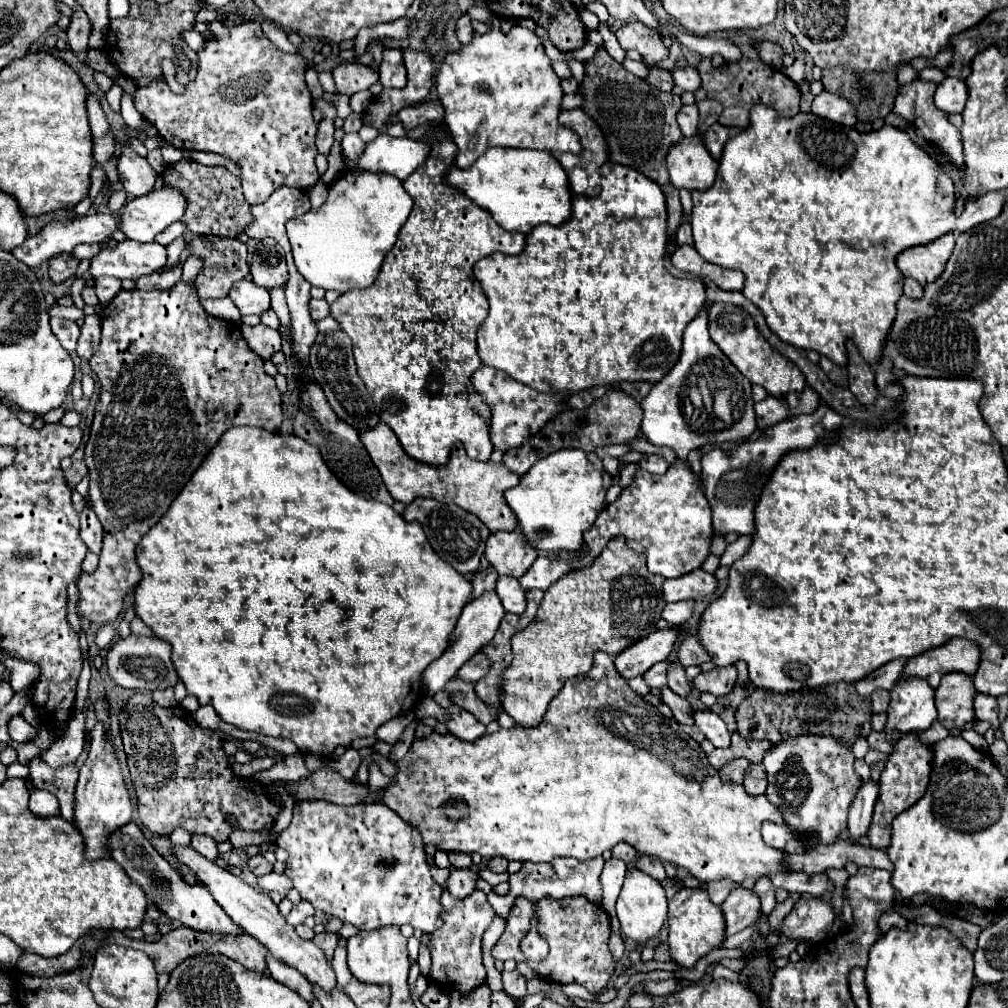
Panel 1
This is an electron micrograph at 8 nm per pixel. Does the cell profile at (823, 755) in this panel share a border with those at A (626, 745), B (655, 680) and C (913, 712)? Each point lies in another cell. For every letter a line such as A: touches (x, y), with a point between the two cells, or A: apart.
A: touches (775, 823)
B: apart
C: apart

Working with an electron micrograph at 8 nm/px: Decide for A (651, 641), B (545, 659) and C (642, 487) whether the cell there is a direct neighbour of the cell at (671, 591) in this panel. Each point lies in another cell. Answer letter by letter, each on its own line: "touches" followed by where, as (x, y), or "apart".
A: apart
B: touches (662, 591)
C: touches (683, 574)

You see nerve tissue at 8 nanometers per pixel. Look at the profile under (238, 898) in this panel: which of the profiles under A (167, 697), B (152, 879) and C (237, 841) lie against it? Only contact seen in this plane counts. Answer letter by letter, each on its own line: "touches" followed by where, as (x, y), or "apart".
A: apart
B: touches (222, 907)
C: apart

